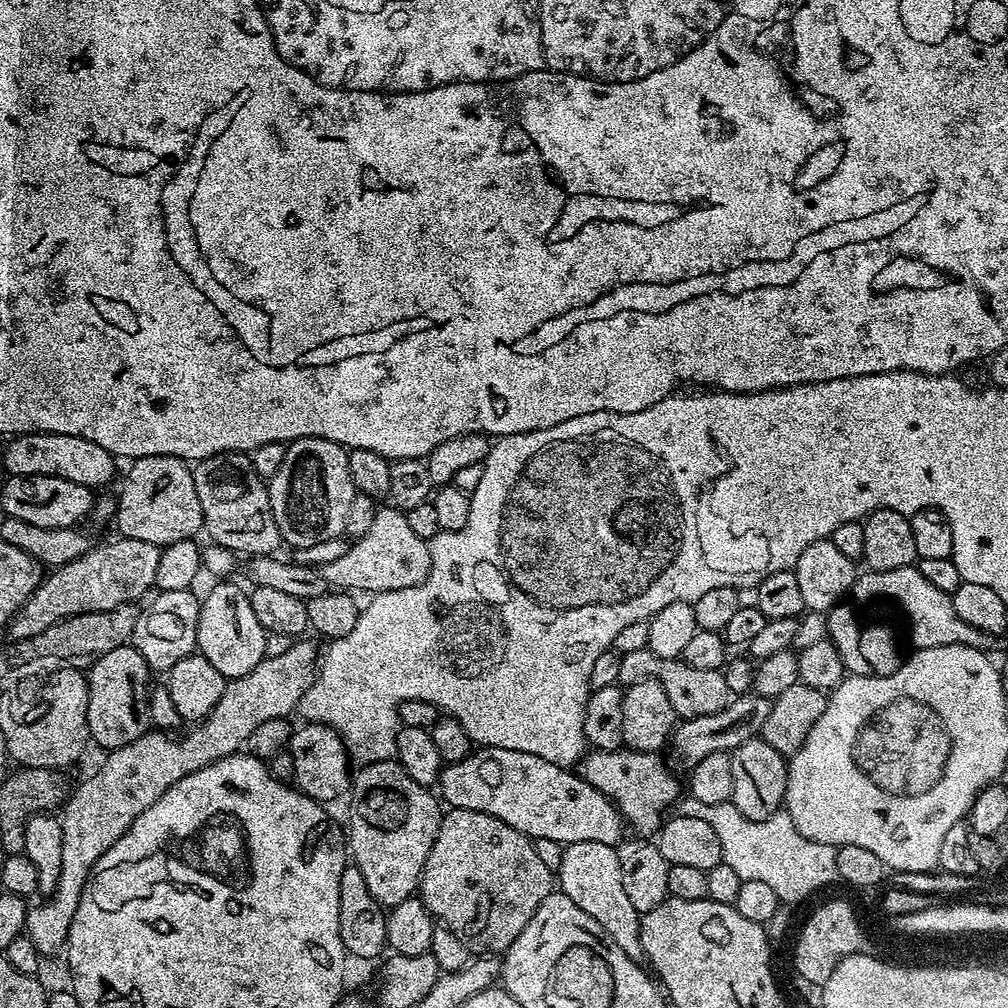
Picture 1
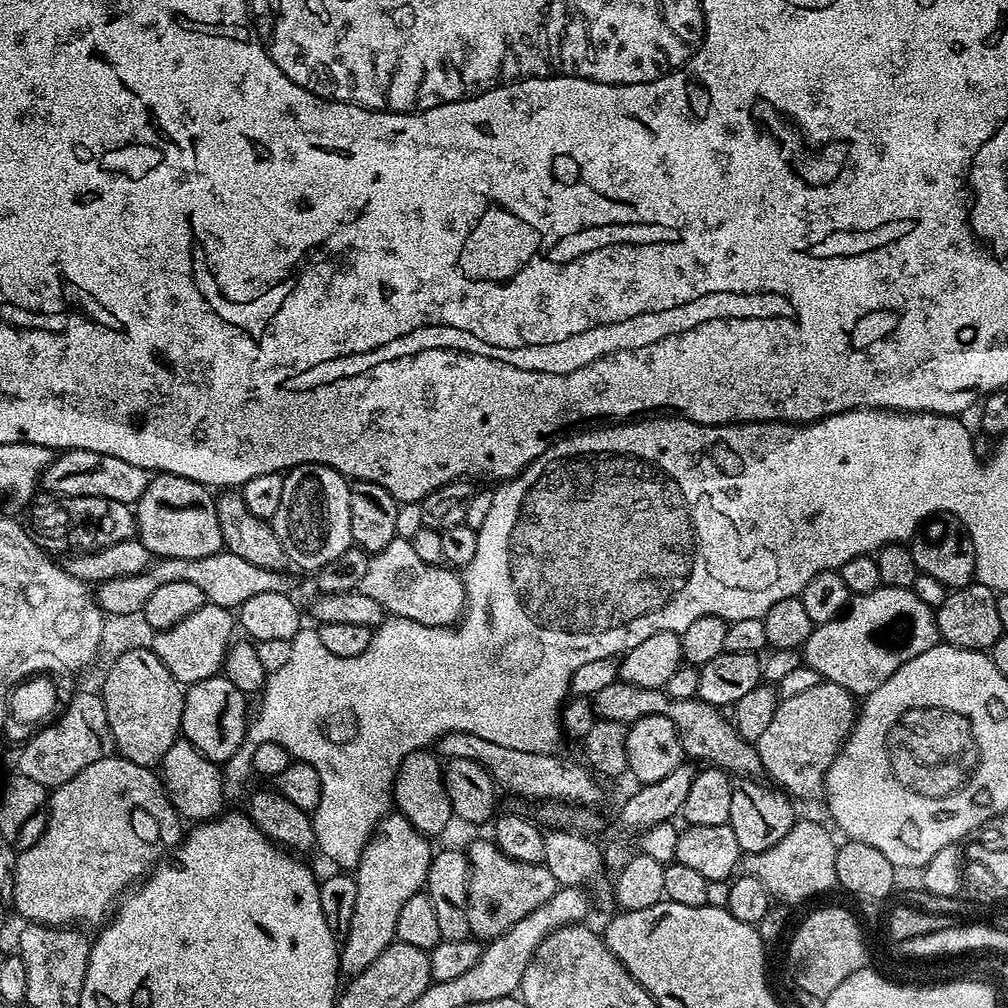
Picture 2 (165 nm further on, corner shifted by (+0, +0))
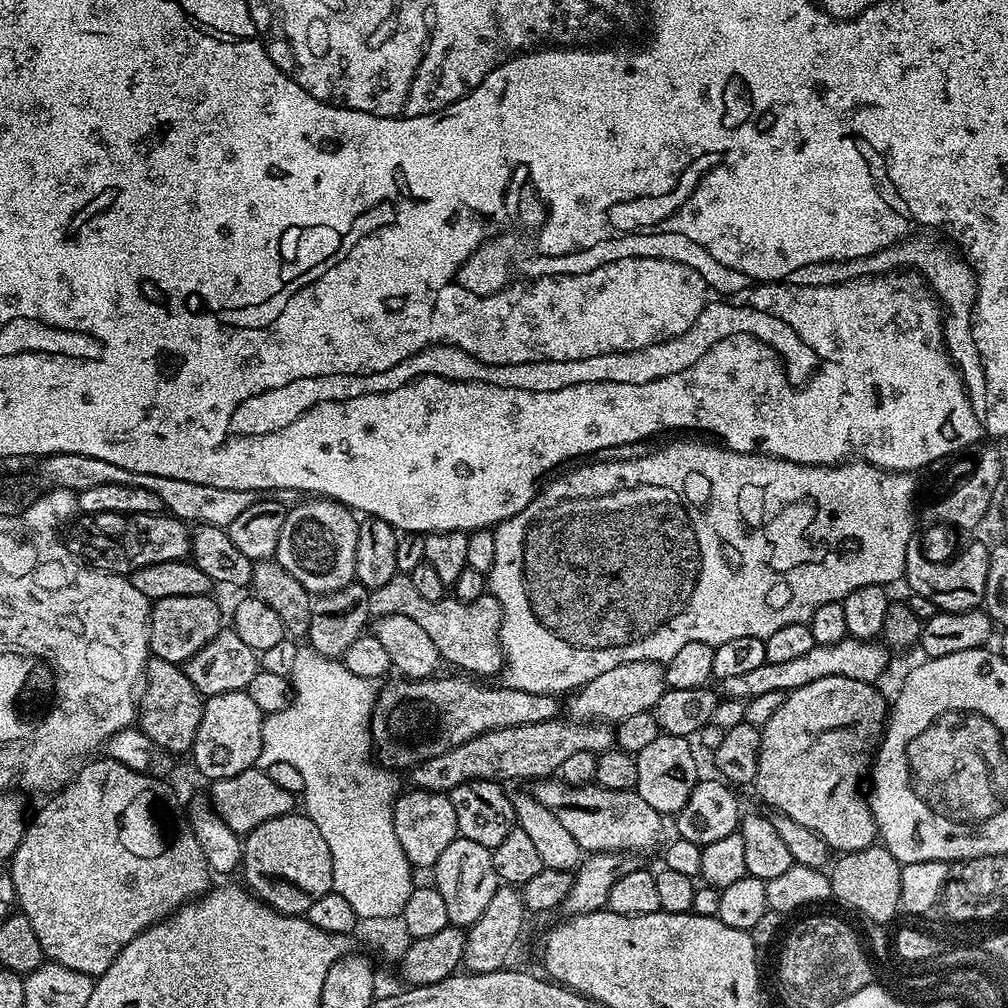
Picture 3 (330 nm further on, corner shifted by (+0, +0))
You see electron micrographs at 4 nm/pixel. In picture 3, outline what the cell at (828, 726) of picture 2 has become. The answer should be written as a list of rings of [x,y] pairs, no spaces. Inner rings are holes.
[[[841,676],[818,678],[818,682],[806,682],[806,686],[798,686],[785,695],[782,706],[778,706],[778,710],[774,710],[774,715],[771,716],[770,722],[766,722],[764,727],[760,729],[760,753],[758,754],[758,770],[756,771],[754,788],[760,791],[761,798],[769,804],[769,809],[772,812],[780,812],[786,818],[798,822],[801,826],[814,830],[814,834],[818,834],[823,838],[832,847],[833,853],[836,854],[862,850],[863,848],[868,848],[871,844],[877,843],[878,840],[872,807],[868,805],[868,796],[865,789],[864,792],[860,789],[863,784],[865,787],[866,777],[872,767],[876,750],[880,747],[880,742],[884,738],[884,729],[887,725],[890,711],[889,701],[887,699],[884,701],[883,694],[876,687],[877,685],[872,682],[858,682],[854,678],[842,678]]]

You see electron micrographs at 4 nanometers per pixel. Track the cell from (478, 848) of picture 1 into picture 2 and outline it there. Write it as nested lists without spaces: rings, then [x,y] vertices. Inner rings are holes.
[[[491,839],[476,840],[469,848],[466,848],[468,858],[468,931],[475,939],[481,942],[491,942],[497,936],[510,930],[514,922],[526,918],[542,902],[546,902],[557,890],[554,874],[544,864],[531,864],[530,862],[518,862],[507,856]]]

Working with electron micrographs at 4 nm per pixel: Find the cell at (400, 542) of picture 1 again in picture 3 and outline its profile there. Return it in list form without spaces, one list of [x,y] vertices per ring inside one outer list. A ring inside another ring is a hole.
[[[397,574],[384,586],[371,589],[368,597],[368,611],[373,617],[386,614],[402,614],[418,622],[426,634],[438,646],[441,657],[448,660],[464,674],[476,678],[488,678],[496,671],[503,669],[506,664],[504,649],[500,646],[500,624],[504,615],[500,603],[492,595],[486,594],[469,604],[463,604],[455,598],[445,598],[440,601],[426,601],[418,594],[409,575]],[[473,672],[473,673],[472,673]]]

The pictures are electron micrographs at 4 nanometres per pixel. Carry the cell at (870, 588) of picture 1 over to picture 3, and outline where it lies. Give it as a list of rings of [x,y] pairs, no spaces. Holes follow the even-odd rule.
[[[846,639],[834,642],[834,646],[816,644],[807,654],[794,658],[791,662],[768,662],[750,670],[750,674],[741,674],[734,678],[726,678],[722,682],[723,695],[729,700],[748,700],[758,694],[771,692],[792,692],[798,686],[806,686],[806,682],[818,682],[818,678],[841,676],[854,678],[858,682],[876,682],[888,668],[889,649],[883,643],[870,640]]]

